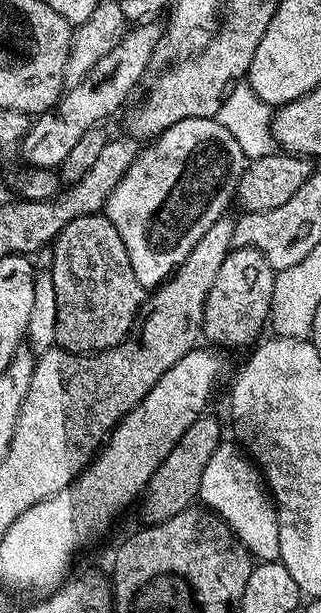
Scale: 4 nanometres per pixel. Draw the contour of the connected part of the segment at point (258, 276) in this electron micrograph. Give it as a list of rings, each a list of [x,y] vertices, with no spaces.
[[[253,248],[233,249],[224,264],[220,264],[220,272],[208,292],[202,321],[205,341],[215,342],[218,346],[249,347],[259,337],[258,329],[262,325],[265,327],[270,317],[275,273],[260,251]]]

